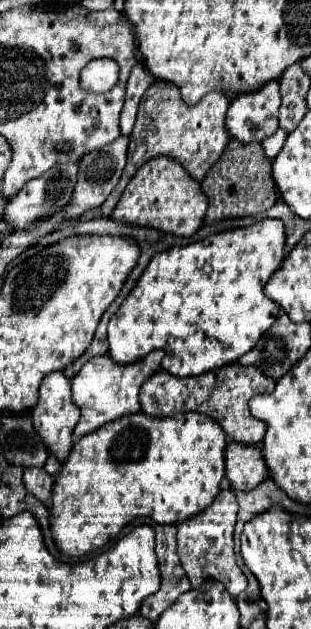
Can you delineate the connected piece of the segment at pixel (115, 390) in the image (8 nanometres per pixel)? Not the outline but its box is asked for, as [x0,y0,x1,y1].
[72,350,164,438]

